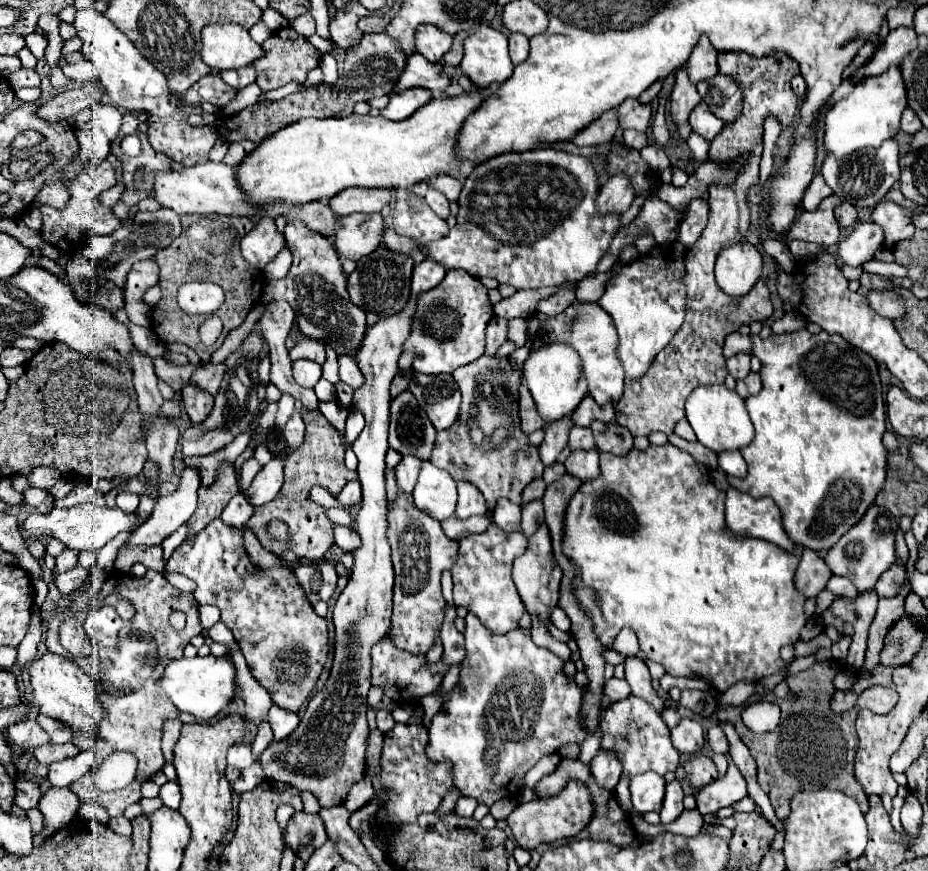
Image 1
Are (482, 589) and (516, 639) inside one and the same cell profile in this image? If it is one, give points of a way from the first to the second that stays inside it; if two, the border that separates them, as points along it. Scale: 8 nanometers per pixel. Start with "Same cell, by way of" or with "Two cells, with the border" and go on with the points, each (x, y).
Two cells, with the border (469, 612), (475, 614), (485, 628), (498, 635), (507, 634), (511, 630), (520, 628)

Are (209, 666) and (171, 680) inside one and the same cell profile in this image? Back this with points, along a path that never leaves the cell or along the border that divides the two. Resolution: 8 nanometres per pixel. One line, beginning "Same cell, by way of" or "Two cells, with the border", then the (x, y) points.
Same cell, by way of (190, 679)

